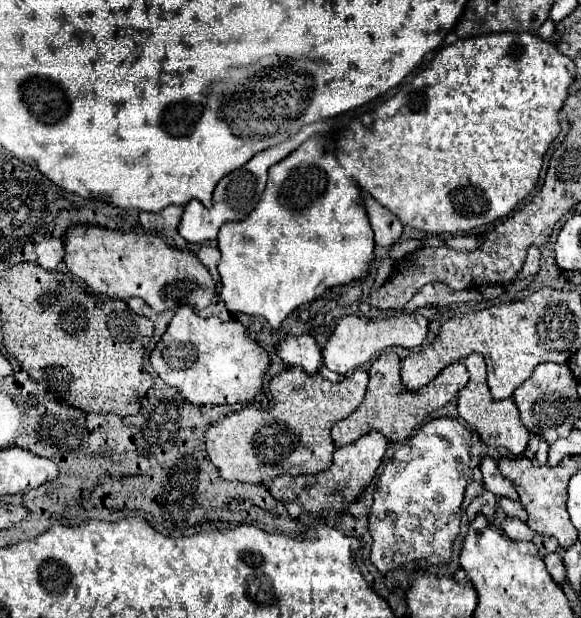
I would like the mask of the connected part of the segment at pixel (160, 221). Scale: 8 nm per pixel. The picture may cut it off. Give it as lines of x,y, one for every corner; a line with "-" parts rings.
168,206
162,212
140,212
140,224
146,230
154,230
164,236
176,238
182,212
184,212
184,206

